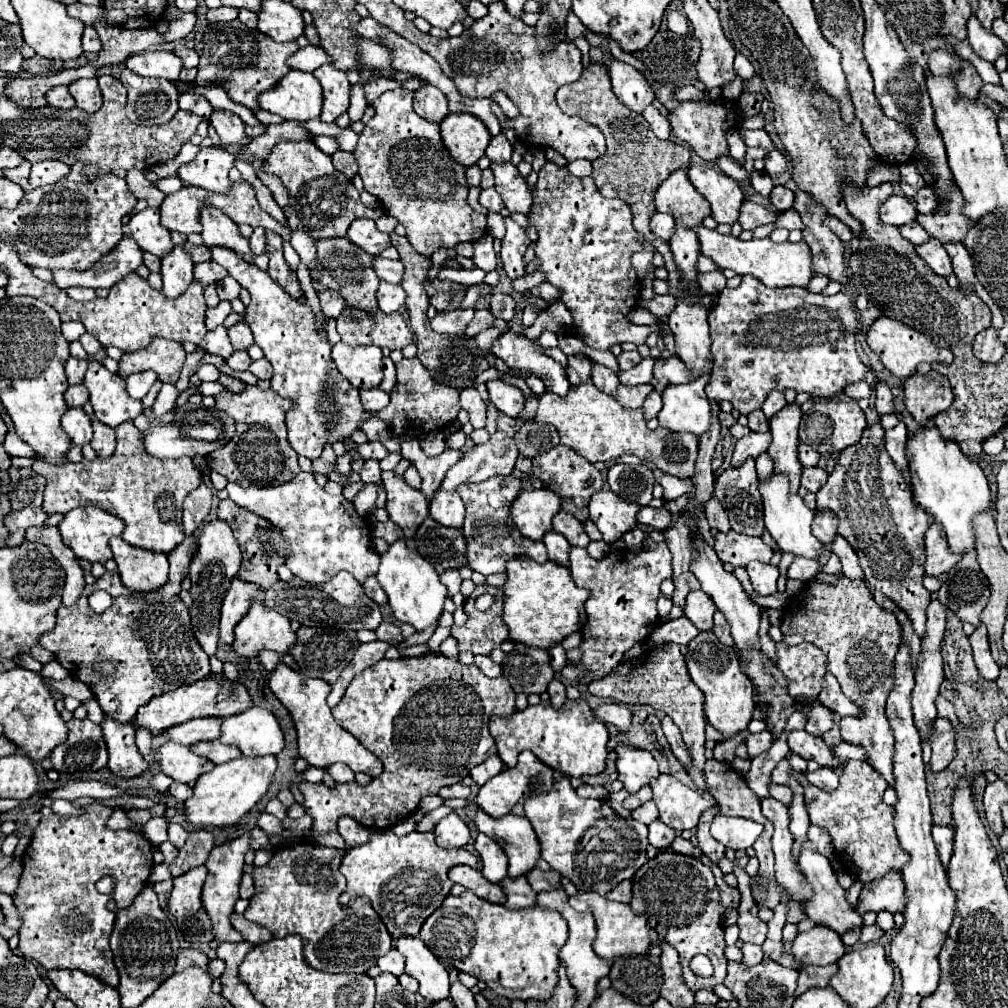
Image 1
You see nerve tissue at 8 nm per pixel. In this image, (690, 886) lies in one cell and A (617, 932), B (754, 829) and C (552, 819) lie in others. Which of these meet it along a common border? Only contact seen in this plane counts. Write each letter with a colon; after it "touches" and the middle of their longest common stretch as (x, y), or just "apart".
A: touches (641, 914)
B: apart
C: touches (637, 869)

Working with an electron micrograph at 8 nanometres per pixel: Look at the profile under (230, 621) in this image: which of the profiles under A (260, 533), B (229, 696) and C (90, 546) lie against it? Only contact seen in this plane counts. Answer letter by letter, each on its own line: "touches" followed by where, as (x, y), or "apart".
A: touches (249, 582)
B: apart
C: apart

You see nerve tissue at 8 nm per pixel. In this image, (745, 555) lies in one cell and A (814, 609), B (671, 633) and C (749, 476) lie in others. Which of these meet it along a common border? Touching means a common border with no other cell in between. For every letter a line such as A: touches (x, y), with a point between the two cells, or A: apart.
A: apart
B: apart
C: touches (745, 534)

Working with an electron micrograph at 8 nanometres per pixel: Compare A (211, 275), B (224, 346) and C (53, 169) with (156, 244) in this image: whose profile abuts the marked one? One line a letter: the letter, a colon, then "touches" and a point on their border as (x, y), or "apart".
A: apart
B: apart
C: apart

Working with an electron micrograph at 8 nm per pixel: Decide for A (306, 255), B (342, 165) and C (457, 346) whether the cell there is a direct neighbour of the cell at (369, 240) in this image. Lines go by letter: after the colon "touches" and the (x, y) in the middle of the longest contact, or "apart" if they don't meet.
A: apart
B: apart
C: touches (390, 240)

